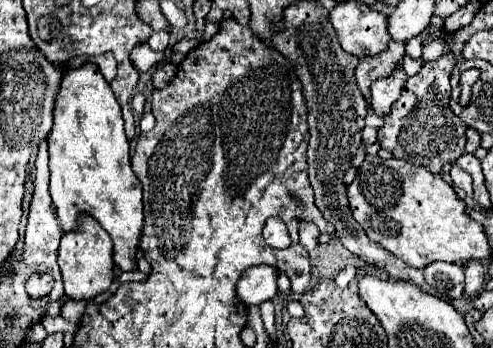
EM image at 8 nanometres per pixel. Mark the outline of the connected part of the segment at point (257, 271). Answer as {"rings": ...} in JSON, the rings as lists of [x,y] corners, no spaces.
{"rings":[[[253,266],[241,274],[237,282],[237,298],[251,304],[261,304],[277,294],[277,268],[273,266]]]}

